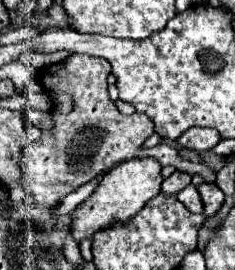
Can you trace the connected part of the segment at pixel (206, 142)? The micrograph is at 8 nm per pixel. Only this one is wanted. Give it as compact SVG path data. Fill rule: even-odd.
M189 128L189 130L185 130L175 142L177 142L179 146L183 146L183 148L197 150L197 152L205 152L205 150L211 150L211 148L219 142L219 138L217 138L215 130Z

